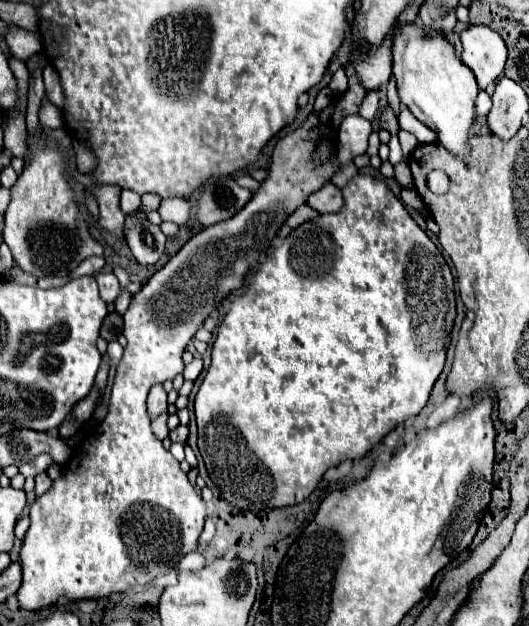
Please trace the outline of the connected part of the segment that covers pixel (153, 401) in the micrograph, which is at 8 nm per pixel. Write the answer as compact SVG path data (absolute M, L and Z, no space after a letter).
M155 385L147 397L147 413L151 419L155 419L165 411L167 411L167 393L163 391L163 385Z

